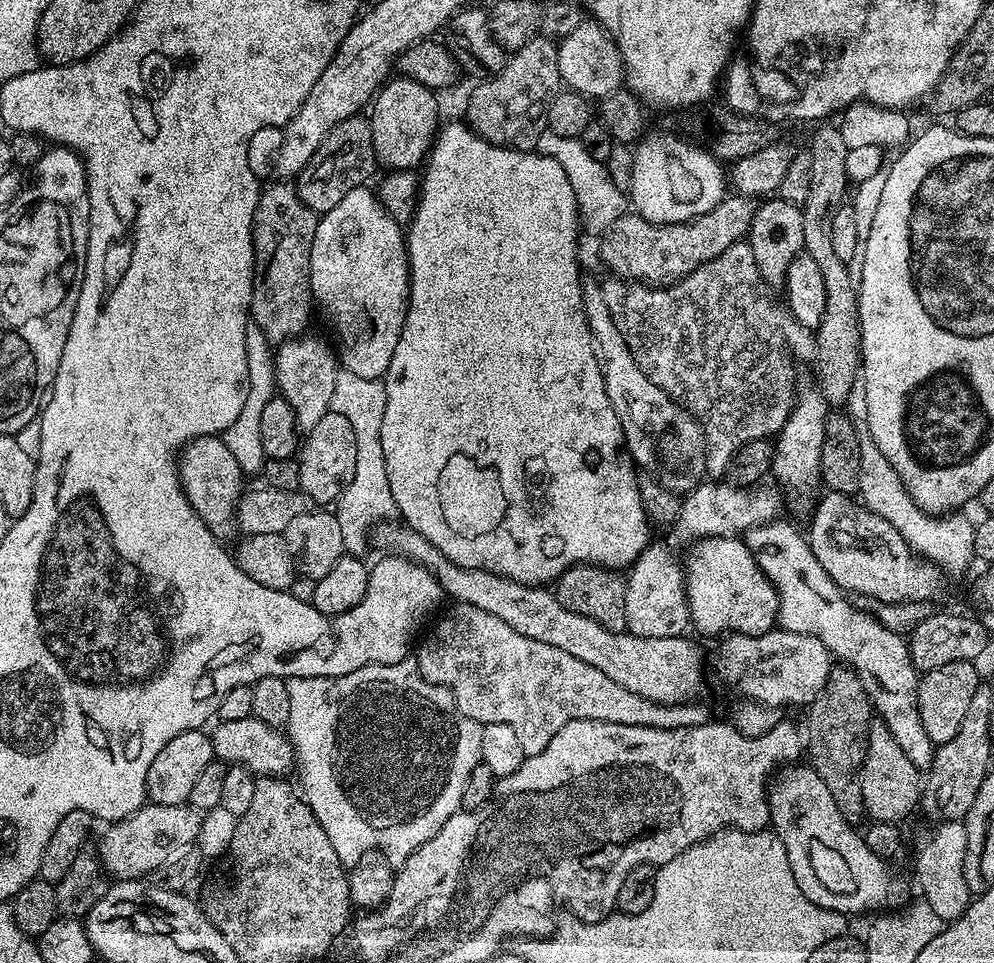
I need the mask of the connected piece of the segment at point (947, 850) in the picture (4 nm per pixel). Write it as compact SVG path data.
M949 820L941 823L940 828L920 848L916 856L916 880L920 883L922 899L929 904L939 918L945 922L957 920L968 909L968 883L970 877L964 870L964 859L968 853L968 839L963 823Z

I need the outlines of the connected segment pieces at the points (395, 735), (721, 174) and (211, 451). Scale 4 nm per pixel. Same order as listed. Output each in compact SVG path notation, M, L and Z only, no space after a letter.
M409 658L397 664L371 664L362 666L345 676L329 679L327 676L294 676L288 680L290 690L290 722L286 735L296 750L295 767L300 768L300 784L302 795L308 801L314 818L326 830L326 838L330 838L330 846L334 846L334 854L338 854L341 864L355 866L365 859L364 852L372 852L375 848L384 851L383 859L389 865L399 866L408 857L414 855L419 848L456 812L461 811L464 802L466 782L470 778L470 770L482 763L482 730L484 725L474 718L466 718L462 710L458 710L458 702L454 702L454 694L443 684L430 684L422 675L415 659Z
M645 135L644 139L635 145L636 157L632 160L632 192L630 188L630 204L635 215L646 218L655 224L681 224L693 216L701 216L726 195L726 168L721 161L712 155L707 147L695 148L692 144L683 144L676 136Z
M202 436L192 441L179 453L180 486L184 489L190 506L206 522L206 526L221 542L235 541L238 536L236 507L246 491L244 472L240 460L232 453L230 445L220 436Z

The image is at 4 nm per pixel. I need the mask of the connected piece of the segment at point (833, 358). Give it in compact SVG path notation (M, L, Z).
M824 122L812 136L812 145L806 151L812 158L810 191L802 205L802 238L804 252L822 270L826 286L826 310L822 310L822 322L814 329L816 336L816 380L822 398L829 406L847 405L852 387L858 382L862 372L860 362L860 315L858 314L858 284L848 273L849 265L838 254L834 254L832 227L834 214L845 203L844 191L850 187L846 172L846 158L849 152L839 127L832 122Z

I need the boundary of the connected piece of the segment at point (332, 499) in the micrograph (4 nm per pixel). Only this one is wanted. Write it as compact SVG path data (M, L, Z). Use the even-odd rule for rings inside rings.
M331 410L322 414L322 419L307 431L300 446L298 459L300 461L300 491L308 497L313 505L335 505L346 490L346 486L350 486L350 482L354 482L354 466L358 462L358 442L354 438L354 426L350 426L350 418Z

